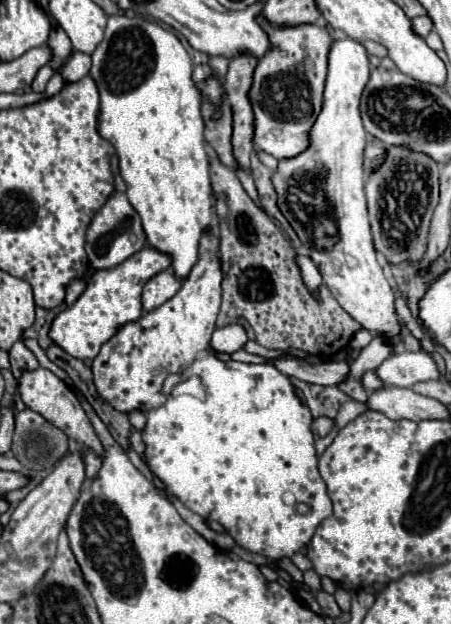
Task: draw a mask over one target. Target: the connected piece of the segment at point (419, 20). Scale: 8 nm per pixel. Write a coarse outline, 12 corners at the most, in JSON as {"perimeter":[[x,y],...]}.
{"perimeter":[[415,17],[413,33],[427,37],[433,27],[429,17]]}

